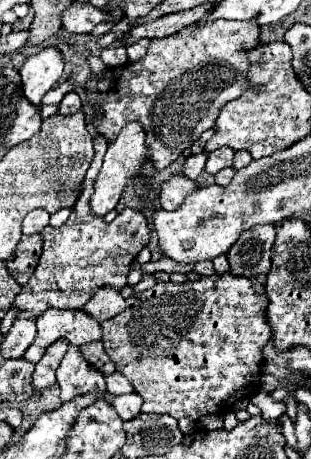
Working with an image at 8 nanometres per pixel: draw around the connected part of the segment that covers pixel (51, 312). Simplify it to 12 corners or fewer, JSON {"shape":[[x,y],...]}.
{"shape":[[47,309],[23,355],[37,363],[57,339],[75,347],[101,339],[101,325],[83,311]]}

